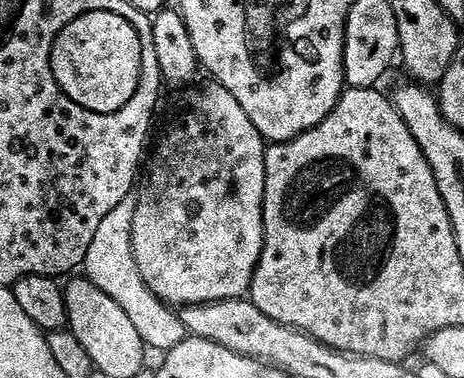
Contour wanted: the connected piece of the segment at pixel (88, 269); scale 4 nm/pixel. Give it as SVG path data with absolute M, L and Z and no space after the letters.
M123 204L109 210L108 216L100 220L100 225L92 235L92 244L88 244L81 269L85 277L96 284L96 288L100 288L100 292L108 292L108 296L112 296L112 300L116 300L116 304L124 308L128 320L132 320L136 327L143 347L150 349L151 346L157 352L165 352L187 338L186 326L180 320L175 307L161 302L138 275L130 245L130 211L131 207Z

